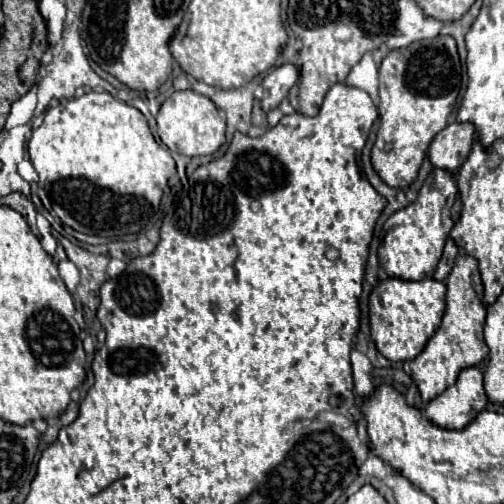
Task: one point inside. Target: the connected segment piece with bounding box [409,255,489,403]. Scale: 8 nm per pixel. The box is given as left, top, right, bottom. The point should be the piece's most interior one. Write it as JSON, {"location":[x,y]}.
{"location":[458,344]}

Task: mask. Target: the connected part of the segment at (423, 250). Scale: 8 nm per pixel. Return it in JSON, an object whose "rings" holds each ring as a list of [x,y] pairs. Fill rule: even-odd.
{"rings":[[[433,169],[427,181],[423,183],[417,201],[409,203],[405,209],[393,213],[383,225],[383,241],[379,247],[379,265],[393,279],[421,281],[433,277],[433,271],[441,259],[443,245],[453,229],[451,205],[457,197],[457,185],[449,171]]]}

